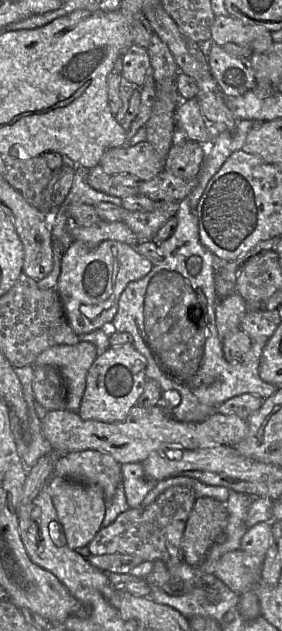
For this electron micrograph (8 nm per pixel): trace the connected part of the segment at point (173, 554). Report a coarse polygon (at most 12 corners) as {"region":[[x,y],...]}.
{"region":[[185,486],[148,506],[129,508],[101,527],[92,555],[128,554],[184,561],[181,540],[195,501]]}

